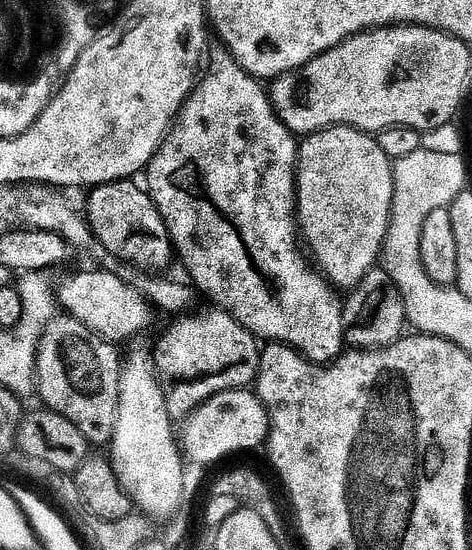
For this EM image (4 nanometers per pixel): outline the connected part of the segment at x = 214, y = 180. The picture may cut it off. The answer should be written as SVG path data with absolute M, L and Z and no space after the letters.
M230 51L210 52L209 62L206 64L202 78L196 82L195 89L179 110L175 122L167 135L164 136L159 148L151 156L151 164L145 172L146 190L151 192L151 199L157 205L161 217L167 226L167 233L171 236L171 246L174 254L183 262L187 270L186 278L193 284L200 296L208 295L218 310L226 311L232 315L241 326L250 331L260 341L271 343L286 343L288 347L294 347L296 351L307 356L312 363L329 363L332 359L338 358L345 347L345 307L335 294L336 288L312 264L308 256L299 252L301 247L301 235L297 230L297 139L286 125L279 120L275 106L271 104L271 97L268 88L254 75L250 75L244 67L231 56Z

